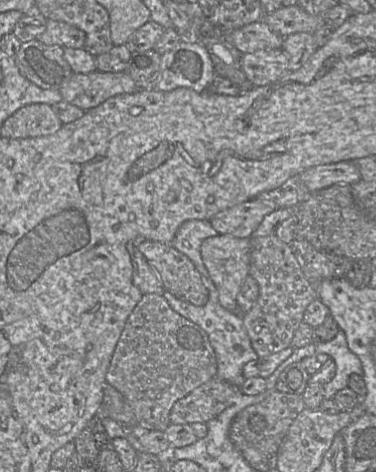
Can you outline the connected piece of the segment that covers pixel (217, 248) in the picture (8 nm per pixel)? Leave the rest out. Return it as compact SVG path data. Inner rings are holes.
M218 234L204 239L200 252L210 278L216 286L219 303L226 310L238 313L237 295L247 275L249 275L250 239L238 238L228 234Z

